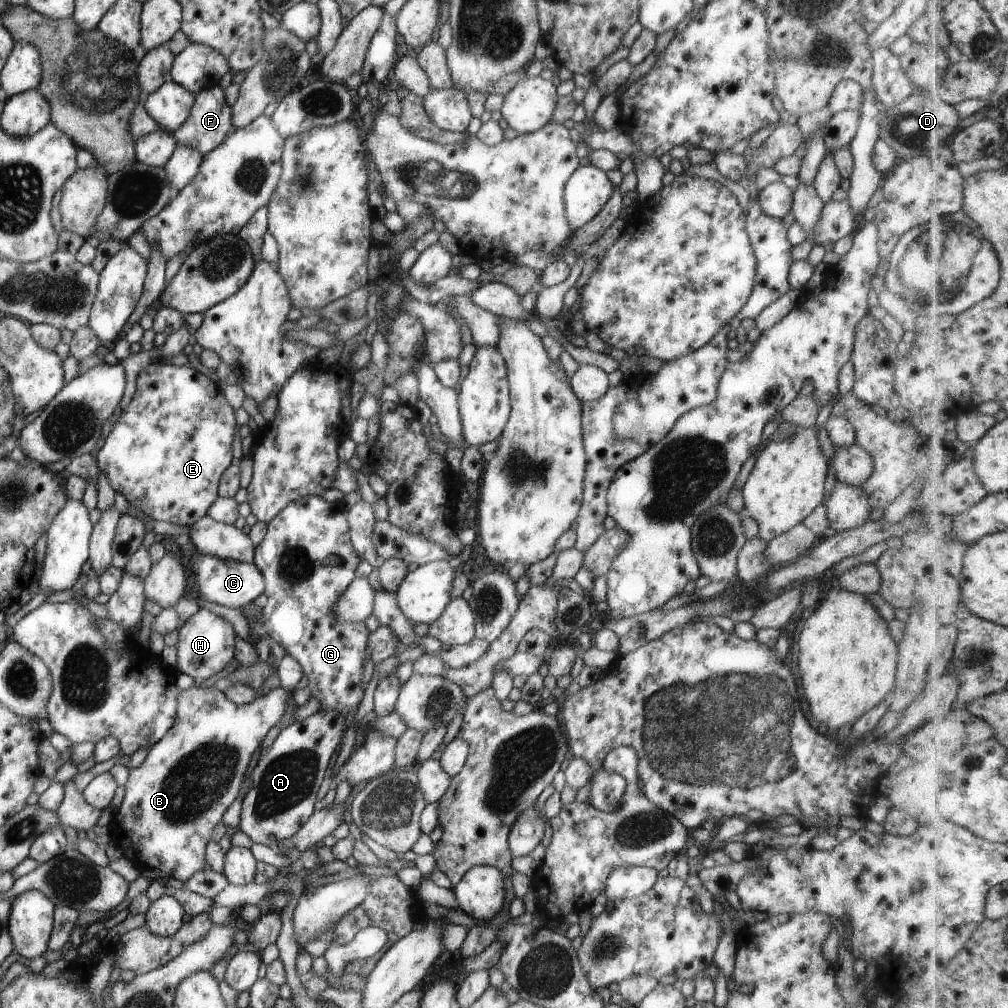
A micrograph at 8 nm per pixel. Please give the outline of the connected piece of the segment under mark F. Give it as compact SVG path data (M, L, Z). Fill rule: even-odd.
M217 83L195 95L189 118L174 132L177 145L185 145L203 156L215 150L231 134L232 110Z

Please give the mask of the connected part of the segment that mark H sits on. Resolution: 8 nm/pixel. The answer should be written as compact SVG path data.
M200 608L180 628L177 648L178 663L174 668L176 673L191 676L196 684L218 674L233 659L237 636L234 626L226 618L216 616L208 608Z

